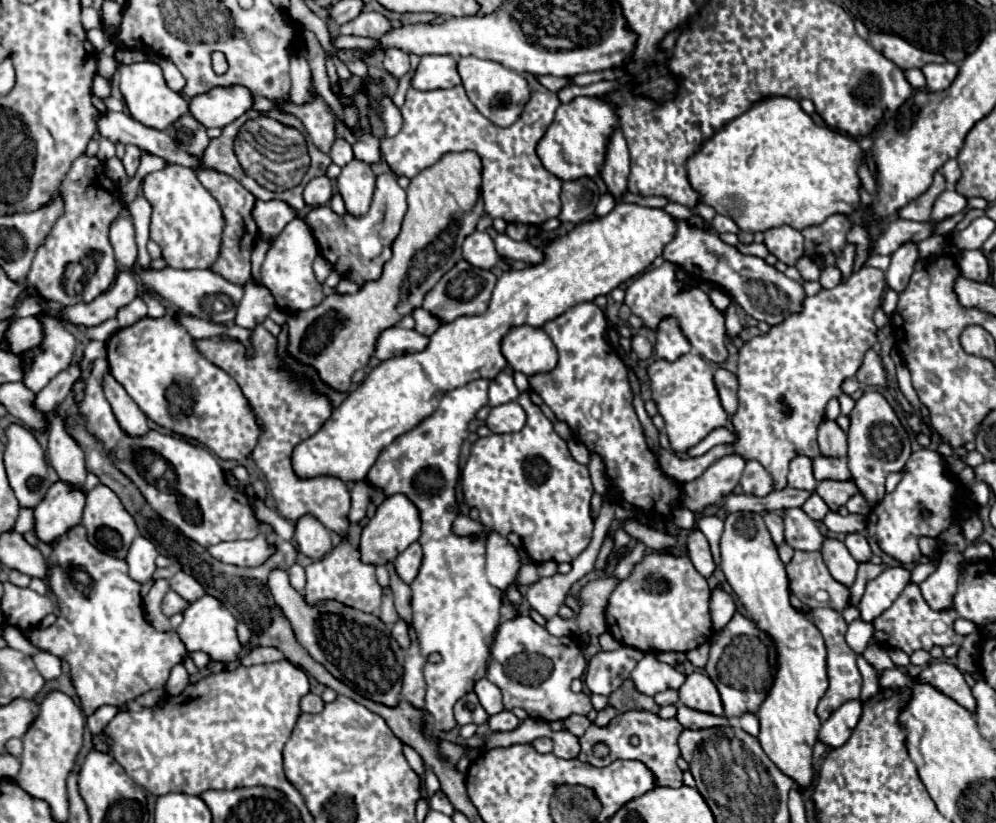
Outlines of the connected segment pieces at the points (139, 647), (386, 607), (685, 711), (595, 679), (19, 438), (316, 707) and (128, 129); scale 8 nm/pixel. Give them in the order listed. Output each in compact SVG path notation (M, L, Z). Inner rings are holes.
M74 525L52 547L48 559L48 585L58 599L60 615L56 623L50 625L48 629L32 631L32 643L38 649L68 661L72 683L76 687L86 717L92 715L102 705L120 707L126 701L132 701L146 691L164 687L170 677L170 669L176 663L182 663L184 657L188 655L176 631L156 631L146 621L142 597L140 597L142 585L130 579L126 561L114 559L114 555L106 555L104 551L98 551L98 547L94 547L86 539L86 529L82 525Z
M384 591L384 597L382 597L382 607L380 607L380 619L384 623L396 623L400 617L394 609L394 603L392 603L392 593L390 591Z
M678 705L678 715L676 719L686 727L686 729L708 729L708 727L724 727L730 725L730 721L726 717L718 717L718 715L706 715L702 711L690 709L686 705Z
M622 645L618 651L598 651L588 663L584 683L592 693L610 695L622 685L624 679L628 679L642 655L642 651L626 645Z
M10 423L6 427L6 437L8 437L8 443L6 443L6 453L4 453L4 467L8 473L8 481L10 481L10 485L16 493L16 499L20 501L22 507L36 507L44 499L46 489L50 485L48 473L46 473L44 449L38 443L38 439L18 423ZM32 479L38 479L40 483L32 485Z
M308 693L308 695L302 697L302 701L300 701L300 709L302 709L304 713L318 713L318 711L322 711L322 707L324 707L322 697L318 697L318 695L314 695L314 693Z
M108 111L108 115L102 115L98 121L98 129L102 137L108 137L114 143L132 143L140 147L142 151L148 151L152 155L158 155L166 159L168 163L178 163L186 167L196 167L196 159L182 149L178 149L168 133L154 131L150 127L144 127L142 123L134 121L128 113L114 113Z

